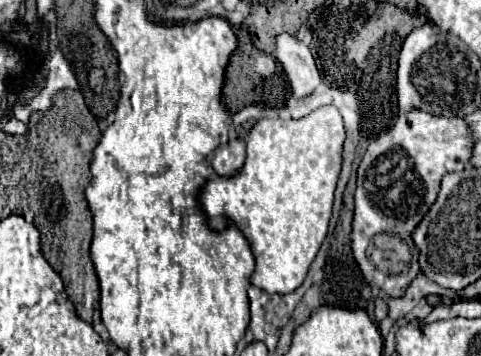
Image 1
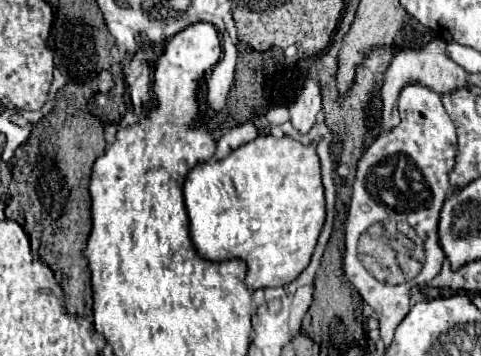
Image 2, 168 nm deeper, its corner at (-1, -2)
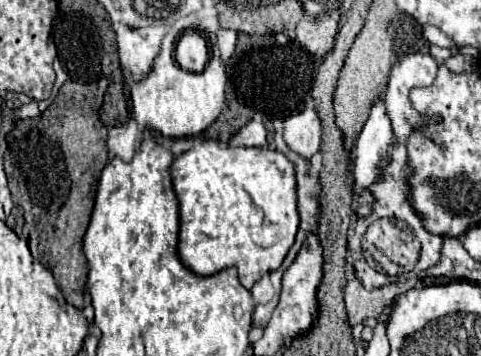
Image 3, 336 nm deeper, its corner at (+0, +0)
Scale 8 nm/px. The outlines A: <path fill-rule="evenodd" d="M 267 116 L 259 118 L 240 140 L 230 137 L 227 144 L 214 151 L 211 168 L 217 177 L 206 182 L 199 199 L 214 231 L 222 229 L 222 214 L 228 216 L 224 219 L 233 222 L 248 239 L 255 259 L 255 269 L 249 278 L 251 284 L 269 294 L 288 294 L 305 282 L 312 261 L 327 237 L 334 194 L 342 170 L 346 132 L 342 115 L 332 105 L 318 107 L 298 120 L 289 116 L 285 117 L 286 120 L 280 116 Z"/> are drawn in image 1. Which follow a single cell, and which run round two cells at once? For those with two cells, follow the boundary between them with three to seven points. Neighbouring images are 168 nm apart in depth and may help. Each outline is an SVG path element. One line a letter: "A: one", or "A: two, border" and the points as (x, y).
A: two, border (244, 137), (245, 158), (243, 166), (234, 175), (217, 177)

